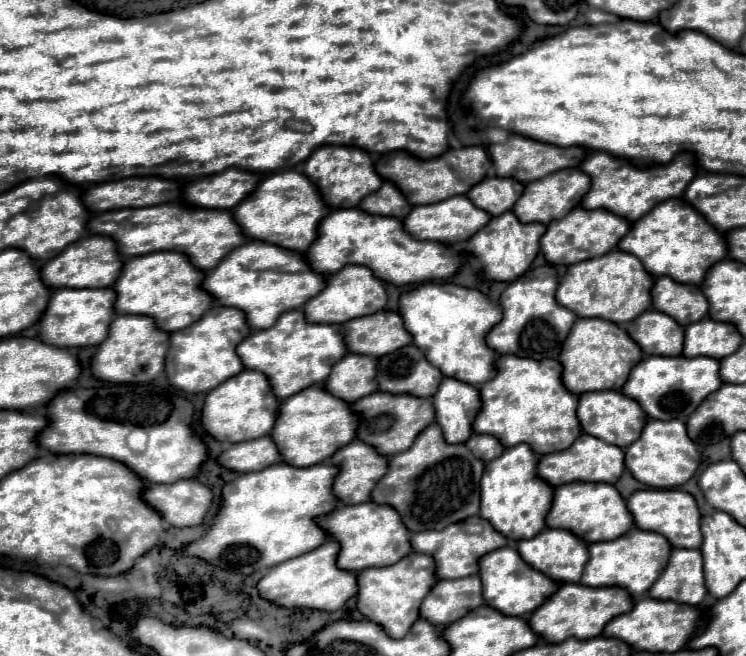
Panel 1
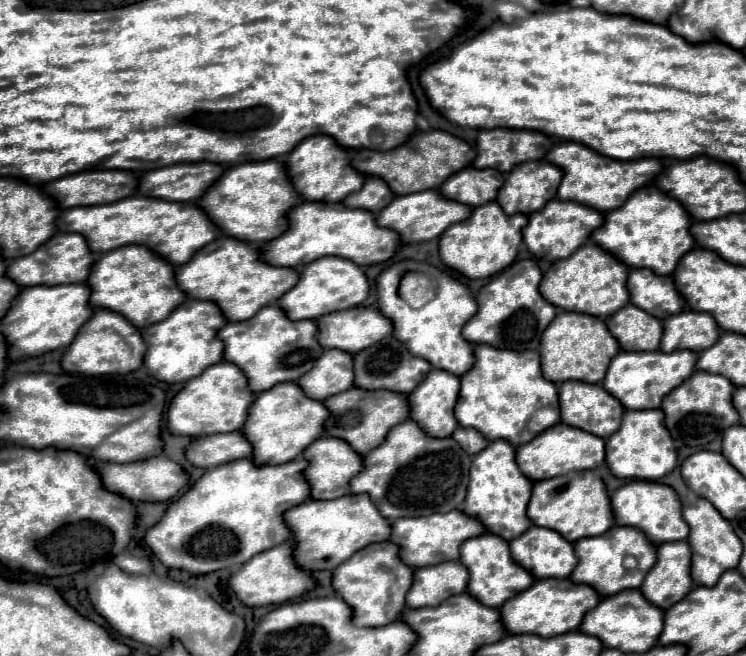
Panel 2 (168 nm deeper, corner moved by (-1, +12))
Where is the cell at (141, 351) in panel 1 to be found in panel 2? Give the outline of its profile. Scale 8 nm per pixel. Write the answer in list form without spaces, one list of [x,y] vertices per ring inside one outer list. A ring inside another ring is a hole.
[[[95,310],[71,342],[71,346],[65,350],[61,366],[65,372],[77,372],[85,376],[127,374],[143,364],[145,350],[147,346],[143,344],[141,332],[133,324],[111,310]]]

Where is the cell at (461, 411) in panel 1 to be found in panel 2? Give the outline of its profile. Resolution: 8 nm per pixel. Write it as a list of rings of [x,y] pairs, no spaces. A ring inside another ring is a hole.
[[[431,370],[407,396],[409,418],[431,438],[447,438],[457,428],[451,408],[459,394],[459,378],[445,370]]]

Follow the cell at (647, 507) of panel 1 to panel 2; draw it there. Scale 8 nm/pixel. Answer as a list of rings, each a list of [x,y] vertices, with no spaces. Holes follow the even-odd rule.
[[[633,480],[611,494],[611,510],[617,526],[633,526],[641,530],[647,540],[655,546],[663,542],[685,540],[689,536],[689,526],[681,516],[681,502],[673,488],[647,480]]]

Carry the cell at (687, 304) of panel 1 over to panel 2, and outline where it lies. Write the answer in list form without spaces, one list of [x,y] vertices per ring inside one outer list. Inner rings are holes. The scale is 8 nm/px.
[[[629,270],[627,290],[631,304],[645,310],[647,314],[665,320],[685,308],[683,298],[675,292],[671,276],[657,276],[651,270]]]

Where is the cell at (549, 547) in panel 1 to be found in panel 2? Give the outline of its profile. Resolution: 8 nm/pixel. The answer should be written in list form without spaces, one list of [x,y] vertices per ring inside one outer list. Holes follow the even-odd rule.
[[[531,526],[511,540],[509,548],[513,560],[535,580],[569,578],[577,564],[573,544],[549,528]]]

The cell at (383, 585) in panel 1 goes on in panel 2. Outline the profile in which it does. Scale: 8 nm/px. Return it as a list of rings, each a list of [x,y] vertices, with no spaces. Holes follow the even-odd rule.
[[[393,542],[371,544],[349,560],[345,560],[333,572],[333,590],[351,606],[355,612],[355,624],[359,626],[385,626],[399,618],[405,610],[405,594],[413,582],[413,568],[403,564]]]

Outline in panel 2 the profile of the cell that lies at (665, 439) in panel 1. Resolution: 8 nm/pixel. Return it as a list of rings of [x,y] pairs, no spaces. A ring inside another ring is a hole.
[[[625,410],[621,418],[621,428],[613,432],[607,444],[605,462],[615,478],[635,478],[635,480],[659,480],[669,474],[677,464],[677,450],[673,446],[673,438],[669,436],[663,424],[661,410]]]

